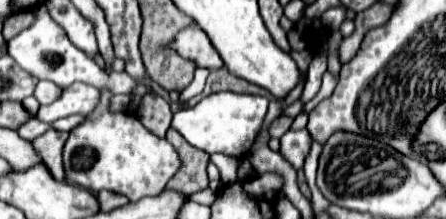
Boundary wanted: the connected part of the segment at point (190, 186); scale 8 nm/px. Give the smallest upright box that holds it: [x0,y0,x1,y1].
[166,128,208,195]

